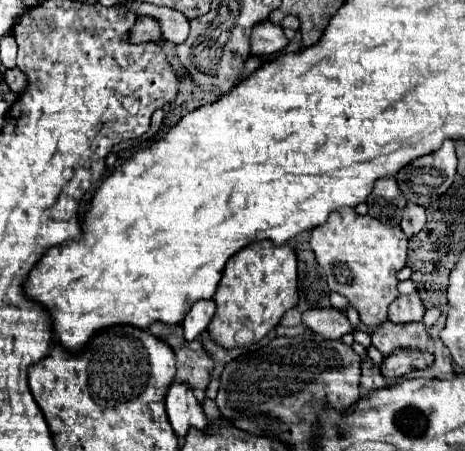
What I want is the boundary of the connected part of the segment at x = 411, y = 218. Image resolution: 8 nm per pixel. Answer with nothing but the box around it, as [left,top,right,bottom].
[400,203,426,237]

